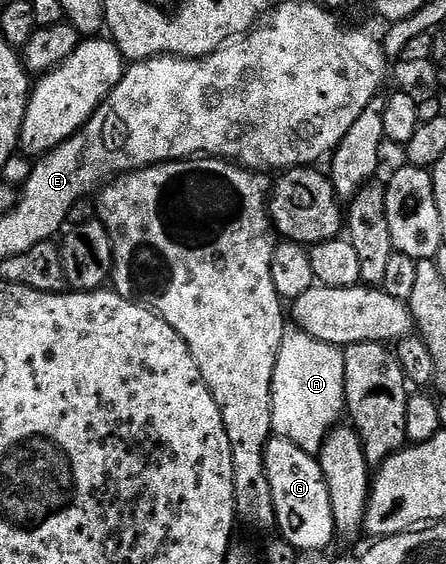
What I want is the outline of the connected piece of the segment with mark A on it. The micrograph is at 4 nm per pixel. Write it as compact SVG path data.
M300 330L286 331L275 362L270 402L273 432L307 453L318 453L330 427L329 415L345 408L345 357L342 349L336 344L311 338L311 334Z

